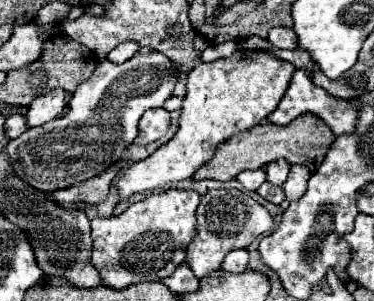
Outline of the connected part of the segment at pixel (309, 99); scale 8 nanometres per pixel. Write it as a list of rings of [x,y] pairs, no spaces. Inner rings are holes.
[[[296,69],[292,73],[292,81],[290,81],[290,87],[286,89],[278,109],[268,117],[268,123],[274,123],[274,125],[286,125],[290,121],[294,121],[296,117],[300,117],[302,113],[314,113],[314,115],[320,115],[336,135],[348,135],[348,133],[354,133],[356,129],[356,121],[358,121],[358,107],[354,105],[354,101],[344,101],[344,99],[334,99],[330,97],[324,89],[316,87],[308,73],[304,69]]]

